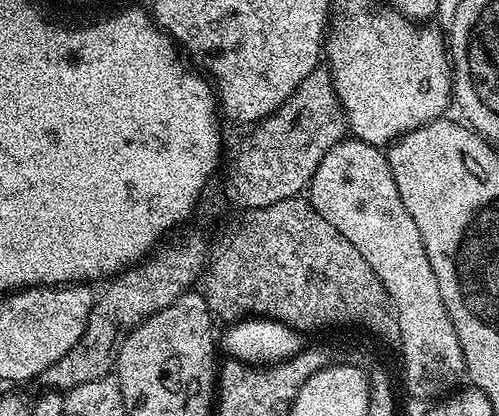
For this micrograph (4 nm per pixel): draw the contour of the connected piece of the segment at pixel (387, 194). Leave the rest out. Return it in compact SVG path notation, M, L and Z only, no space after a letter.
M359 140L338 142L314 172L310 201L314 210L331 226L338 228L338 232L342 232L342 236L346 236L346 240L358 248L358 252L362 252L362 260L366 260L366 264L374 268L378 280L382 280L392 301L392 308L396 311L400 329L399 345L404 346L404 382L408 385L407 393L425 400L435 399L435 394L447 395L456 386L455 382L466 374L462 348L458 344L454 324L444 307L442 292L438 292L438 280L434 276L434 268L430 268L418 224L414 224L406 204L402 204L402 196L388 166L387 153L379 146L370 146Z

